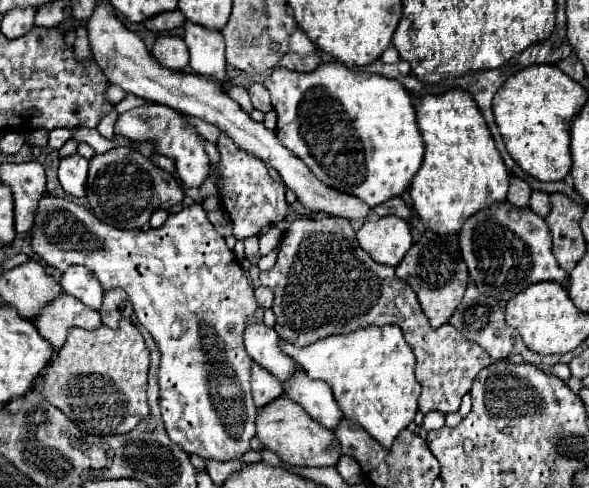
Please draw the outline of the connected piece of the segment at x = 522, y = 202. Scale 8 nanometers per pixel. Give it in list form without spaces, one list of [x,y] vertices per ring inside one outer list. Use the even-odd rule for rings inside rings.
[[[512,177],[510,191],[508,191],[508,201],[516,207],[528,207],[530,205],[530,195],[532,195],[530,185],[524,179]]]

